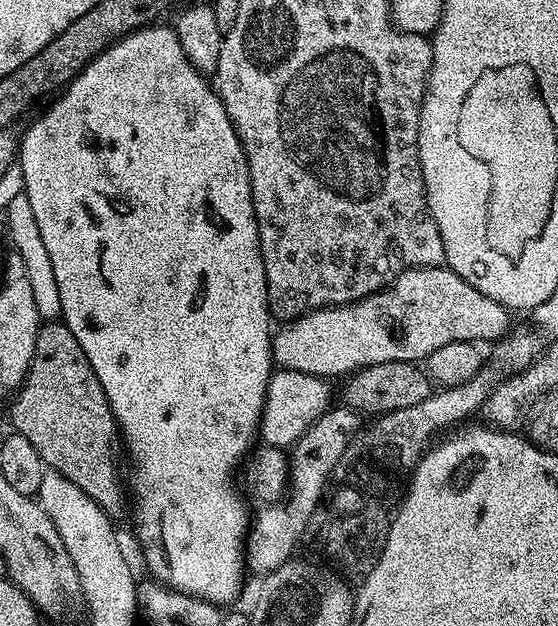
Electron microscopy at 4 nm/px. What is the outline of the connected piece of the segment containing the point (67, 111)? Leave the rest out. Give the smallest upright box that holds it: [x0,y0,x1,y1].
[19,24,275,604]

